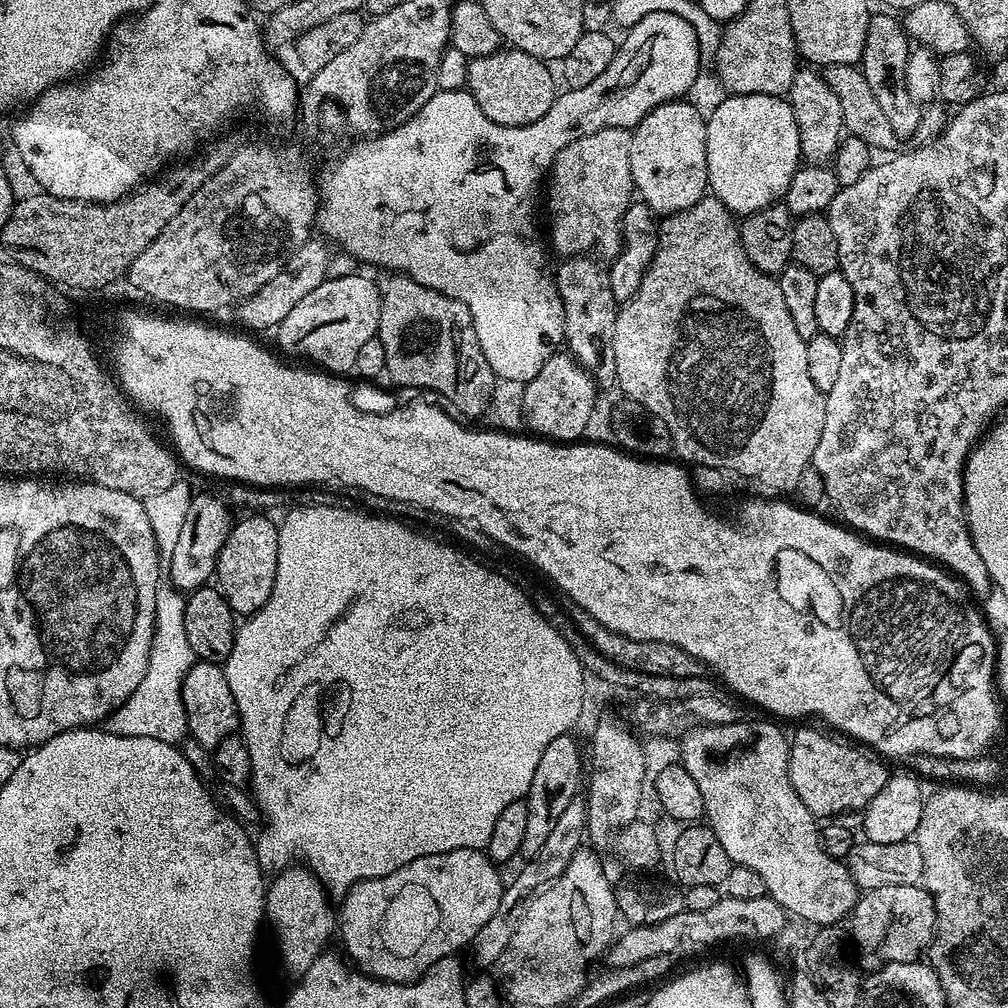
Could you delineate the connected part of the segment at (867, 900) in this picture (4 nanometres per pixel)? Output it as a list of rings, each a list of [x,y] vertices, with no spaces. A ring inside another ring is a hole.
[[[920,884],[878,886],[867,889],[857,899],[856,906],[850,913],[851,920],[850,936],[859,963],[865,969],[882,970],[888,964],[914,964],[921,959],[920,951],[923,948],[925,951],[932,942],[936,909],[932,906],[932,896]]]

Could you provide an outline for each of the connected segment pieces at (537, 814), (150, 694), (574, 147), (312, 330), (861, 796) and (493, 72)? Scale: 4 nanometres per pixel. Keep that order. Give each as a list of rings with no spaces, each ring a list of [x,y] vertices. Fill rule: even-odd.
[[[565,734],[554,738],[554,742],[550,742],[550,746],[546,746],[546,750],[542,750],[542,758],[538,762],[538,770],[534,770],[534,778],[530,782],[530,790],[526,797],[528,813],[526,814],[526,836],[522,838],[522,846],[520,847],[520,856],[531,858],[538,854],[539,850],[546,843],[546,838],[553,830],[554,824],[561,818],[562,812],[566,810],[572,799],[578,796],[578,787],[582,784],[582,772],[580,776],[580,744],[572,737],[572,734]]]
[[[171,586],[161,587],[157,591],[156,622],[146,674],[134,694],[108,720],[108,730],[116,736],[154,738],[174,746],[187,735],[188,719],[185,717],[181,689],[185,674],[192,668],[194,657],[190,642],[186,642],[184,602],[185,597]]]
[[[599,128],[597,132],[591,132],[588,136],[578,138],[574,142],[570,142],[563,148],[550,169],[550,180],[552,176],[552,185],[548,188],[548,212],[552,215],[552,244],[556,247],[557,257],[567,258],[569,256],[582,256],[591,253],[591,248],[596,248],[595,255],[608,256],[614,258],[620,252],[622,243],[622,225],[626,210],[634,203],[634,185],[632,183],[632,175],[630,174],[630,142],[632,141],[632,133],[626,128]]]
[[[363,274],[321,280],[320,285],[310,290],[310,294],[306,294],[306,298],[302,298],[302,302],[298,302],[275,329],[279,351],[305,356],[316,363],[313,365],[332,374],[351,373],[356,366],[359,348],[376,336],[381,295],[378,284],[376,288],[375,282],[367,280]]]
[[[800,728],[796,733],[791,733],[788,777],[798,798],[802,798],[813,817],[836,818],[839,812],[852,812],[855,808],[863,810],[874,798],[874,794],[886,786],[890,775],[890,769],[884,765],[887,763],[867,747],[852,747],[856,748],[831,744],[822,733],[812,728]]]
[[[501,50],[478,56],[468,61],[466,90],[472,95],[482,114],[490,118],[490,122],[515,128],[539,124],[542,114],[550,110],[558,95],[558,87],[552,81],[552,72],[548,68],[551,67],[537,56],[519,50]]]

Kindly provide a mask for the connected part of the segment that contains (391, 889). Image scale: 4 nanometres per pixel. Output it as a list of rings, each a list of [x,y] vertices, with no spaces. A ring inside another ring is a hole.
[[[459,848],[442,854],[420,856],[385,876],[360,880],[343,893],[344,905],[338,908],[338,936],[340,934],[344,939],[345,950],[367,975],[398,984],[415,982],[433,966],[439,965],[443,956],[467,944],[469,947],[475,941],[478,930],[495,915],[506,887],[505,881],[500,881],[499,871],[501,869],[490,859],[487,851]],[[414,920],[434,920],[434,930],[422,930],[424,940],[412,946],[414,950],[408,950],[408,928],[414,928]]]

